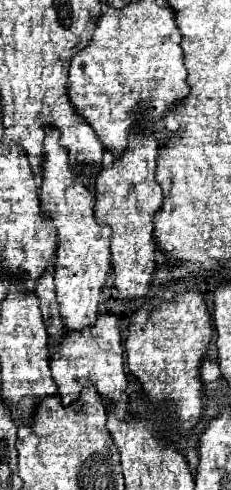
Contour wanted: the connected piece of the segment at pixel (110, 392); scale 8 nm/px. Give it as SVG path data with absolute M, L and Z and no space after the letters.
M106 309L98 313L98 321L92 327L66 333L60 343L50 347L50 369L52 379L58 385L58 395L62 403L72 403L78 397L78 391L86 387L86 383L98 387L98 393L104 399L116 403L118 415L126 413L126 367L124 367L124 349L122 335L118 329L118 317Z

